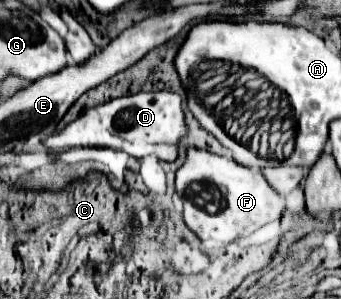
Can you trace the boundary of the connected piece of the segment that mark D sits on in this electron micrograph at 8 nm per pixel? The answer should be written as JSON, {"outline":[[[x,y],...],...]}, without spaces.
{"outline":[[[170,91],[136,93],[106,101],[94,109],[88,109],[80,119],[72,121],[62,133],[48,137],[46,147],[112,147],[126,151],[134,157],[156,155],[168,163],[178,159],[178,147],[182,137],[188,135],[188,125],[182,111],[182,99]]]}

